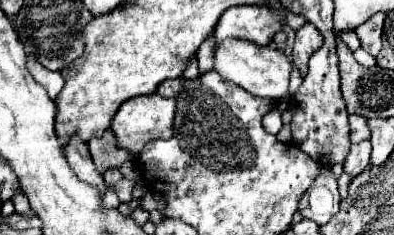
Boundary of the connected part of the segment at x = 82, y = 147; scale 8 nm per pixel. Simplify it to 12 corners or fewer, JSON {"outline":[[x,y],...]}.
{"outline":[[78,136],[64,154],[82,182],[96,186],[104,196],[106,184],[92,156]]}

